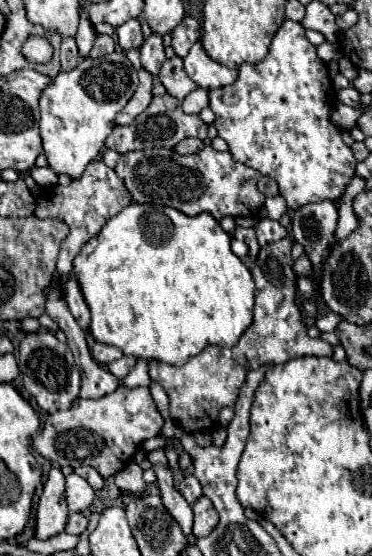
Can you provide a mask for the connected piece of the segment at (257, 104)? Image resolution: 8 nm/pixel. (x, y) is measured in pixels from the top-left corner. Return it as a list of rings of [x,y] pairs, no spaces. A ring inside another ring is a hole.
[[[284,20],[280,30],[274,34],[264,60],[258,64],[242,64],[238,80],[232,86],[210,90],[210,108],[216,114],[214,126],[218,136],[224,138],[230,146],[232,158],[258,170],[264,176],[274,178],[278,182],[280,196],[292,210],[326,198],[336,200],[352,180],[356,168],[352,150],[344,144],[340,128],[330,120],[334,92],[328,68],[318,58],[316,46],[308,42],[304,32],[306,30],[300,22]]]

